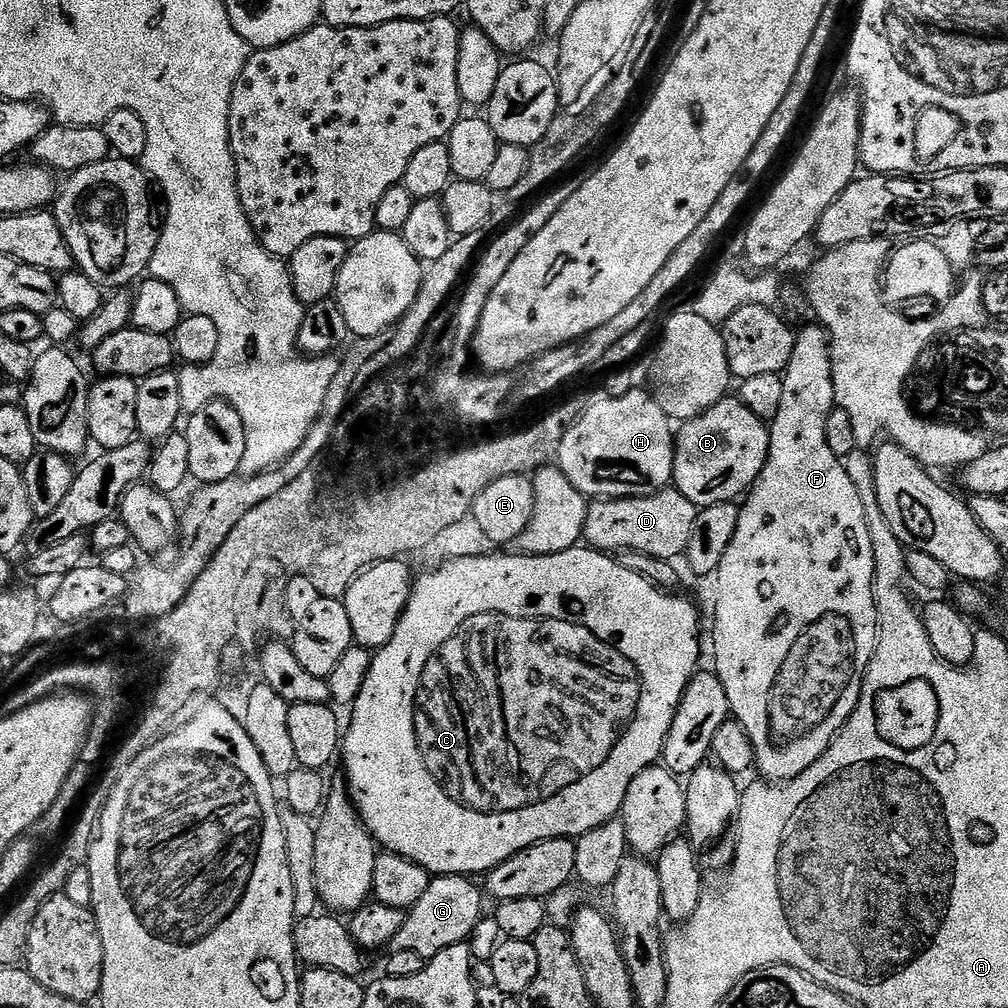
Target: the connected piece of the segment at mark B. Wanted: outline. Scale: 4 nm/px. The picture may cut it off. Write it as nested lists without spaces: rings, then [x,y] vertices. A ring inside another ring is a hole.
[[[738,398],[720,400],[714,406],[710,406],[710,410],[679,425],[674,436],[676,453],[672,484],[683,496],[690,498],[690,502],[694,502],[697,509],[739,501],[762,474],[762,466],[766,466],[770,450],[769,431],[769,425],[760,420],[758,414],[751,412]]]

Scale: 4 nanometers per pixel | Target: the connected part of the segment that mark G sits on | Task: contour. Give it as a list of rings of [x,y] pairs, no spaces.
[[[436,876],[429,879],[426,894],[418,898],[413,908],[407,909],[404,924],[394,934],[390,948],[392,952],[414,950],[414,954],[431,958],[442,954],[455,944],[463,944],[468,935],[480,924],[480,911],[485,897],[476,889],[477,881],[466,876]]]

